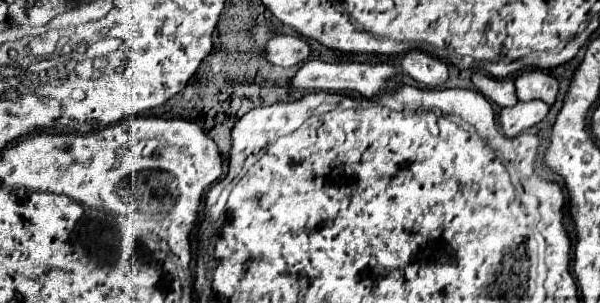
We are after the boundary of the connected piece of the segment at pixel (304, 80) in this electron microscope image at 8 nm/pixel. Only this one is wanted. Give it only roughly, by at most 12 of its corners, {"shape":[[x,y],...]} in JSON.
{"shape":[[308,60],[298,90],[358,90],[372,98],[396,70],[386,64]]}

